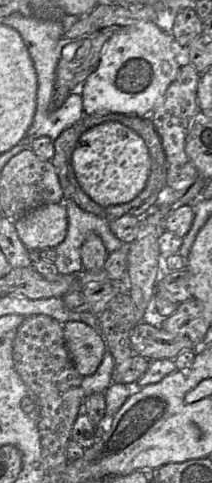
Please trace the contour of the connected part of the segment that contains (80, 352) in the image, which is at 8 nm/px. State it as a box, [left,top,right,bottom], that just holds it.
[64,321,107,376]

